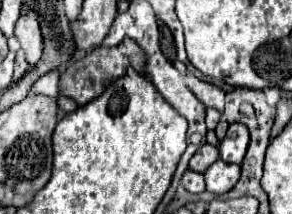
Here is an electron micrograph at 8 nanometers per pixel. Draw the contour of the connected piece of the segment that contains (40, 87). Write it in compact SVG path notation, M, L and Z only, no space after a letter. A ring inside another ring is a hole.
M52 70L48 74L44 74L34 86L32 86L32 94L46 94L50 98L58 98L60 90L58 90L58 80L60 80L60 72Z

